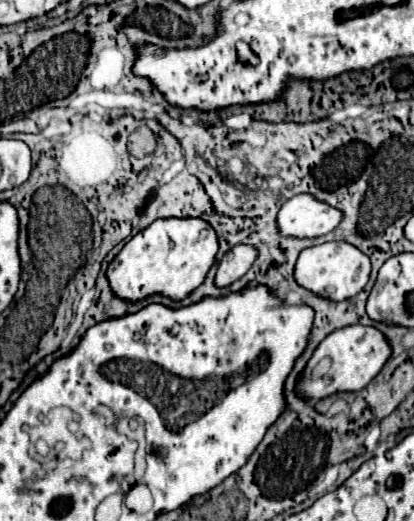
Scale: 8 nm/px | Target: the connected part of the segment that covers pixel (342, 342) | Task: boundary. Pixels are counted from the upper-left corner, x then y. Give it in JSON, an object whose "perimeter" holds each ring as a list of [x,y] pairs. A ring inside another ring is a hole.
{"perimeter":[[[348,325],[336,329],[314,351],[306,371],[300,375],[300,385],[296,385],[296,391],[308,399],[320,399],[342,391],[360,391],[380,373],[380,369],[390,359],[390,355],[392,355],[392,345],[388,337],[374,325]],[[324,359],[330,359],[330,369],[318,375],[316,367]]]}

